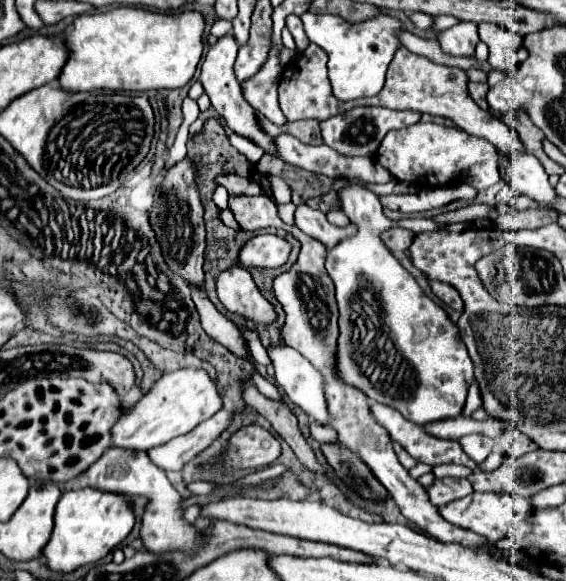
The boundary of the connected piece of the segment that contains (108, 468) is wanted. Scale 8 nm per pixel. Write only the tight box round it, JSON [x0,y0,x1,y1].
[87,447,201,553]

